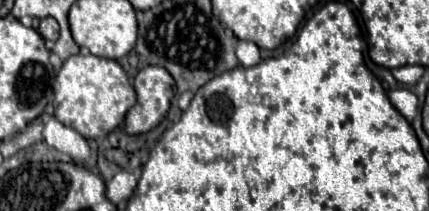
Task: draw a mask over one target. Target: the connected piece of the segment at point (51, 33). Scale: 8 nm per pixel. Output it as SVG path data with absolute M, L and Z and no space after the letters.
M46 17L46 19L42 19L38 31L40 31L40 35L42 35L46 41L56 41L58 35L60 35L60 27L58 27L58 23L56 23L54 17Z

